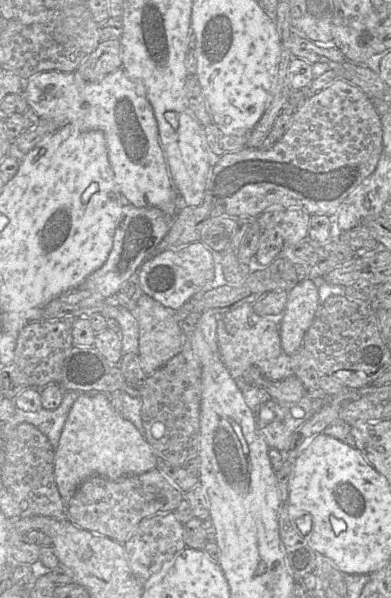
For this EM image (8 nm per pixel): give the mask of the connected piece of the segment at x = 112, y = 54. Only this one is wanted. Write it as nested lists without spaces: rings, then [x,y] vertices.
[[[109,39],[101,41],[76,72],[86,82],[97,83],[119,68],[122,68],[120,39]]]

